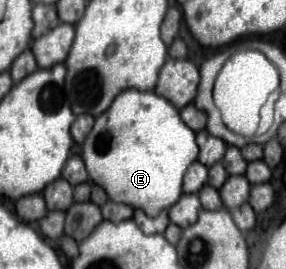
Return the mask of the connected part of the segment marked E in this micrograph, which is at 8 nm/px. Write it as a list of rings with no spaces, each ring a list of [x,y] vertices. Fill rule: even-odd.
[[[124,89],[112,105],[96,119],[92,131],[82,143],[82,159],[90,179],[100,185],[108,197],[116,203],[126,203],[134,209],[142,209],[148,217],[156,217],[160,209],[172,207],[182,195],[182,177],[186,169],[196,161],[198,145],[194,141],[194,131],[188,129],[178,109],[168,103],[164,97],[152,91]]]

